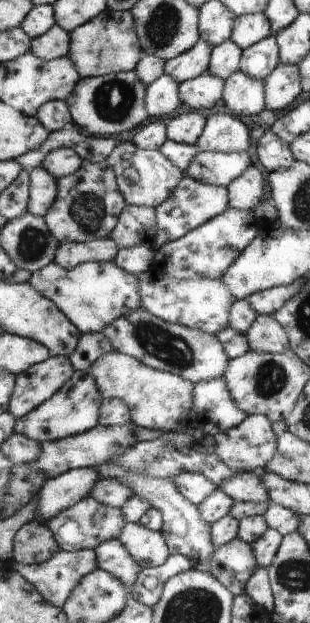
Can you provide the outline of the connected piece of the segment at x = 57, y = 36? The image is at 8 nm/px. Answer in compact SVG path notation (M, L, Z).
M59 25L32 41L32 51L45 62L65 58L72 49L72 34Z

